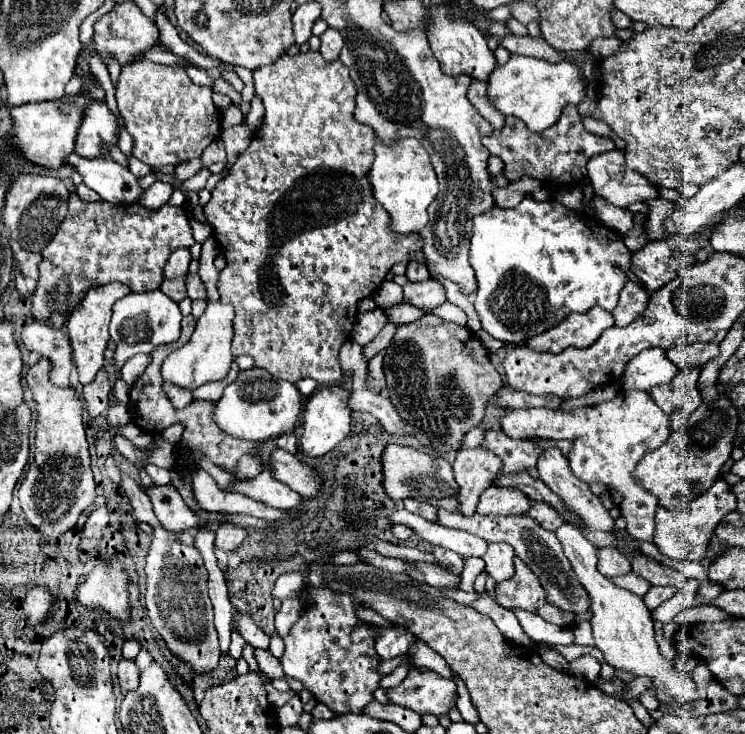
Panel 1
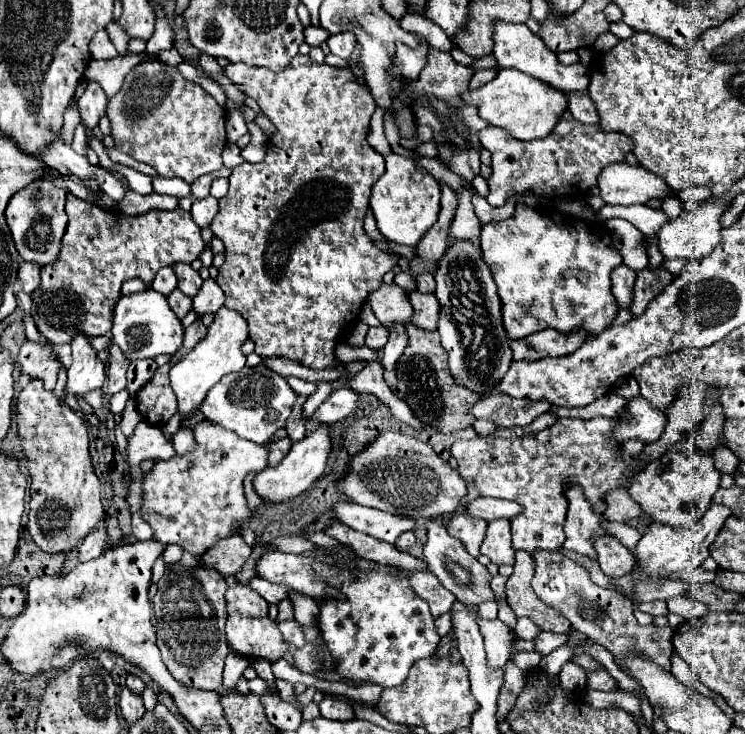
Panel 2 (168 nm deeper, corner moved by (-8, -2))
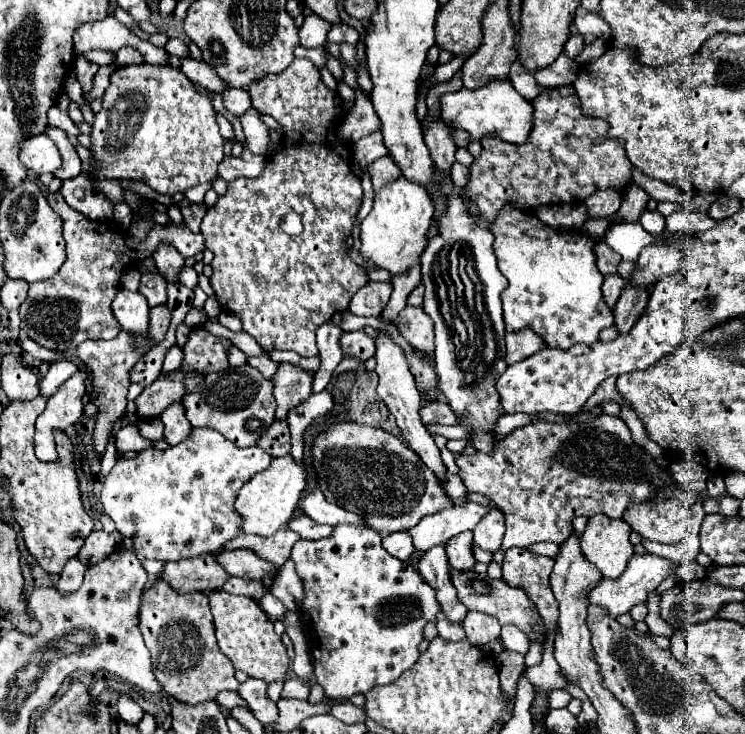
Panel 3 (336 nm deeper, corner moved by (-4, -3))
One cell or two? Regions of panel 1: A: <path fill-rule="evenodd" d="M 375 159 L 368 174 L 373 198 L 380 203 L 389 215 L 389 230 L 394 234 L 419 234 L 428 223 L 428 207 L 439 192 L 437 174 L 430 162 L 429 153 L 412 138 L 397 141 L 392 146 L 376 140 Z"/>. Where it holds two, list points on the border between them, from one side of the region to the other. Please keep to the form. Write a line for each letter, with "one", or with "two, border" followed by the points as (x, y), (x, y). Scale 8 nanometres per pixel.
A: one

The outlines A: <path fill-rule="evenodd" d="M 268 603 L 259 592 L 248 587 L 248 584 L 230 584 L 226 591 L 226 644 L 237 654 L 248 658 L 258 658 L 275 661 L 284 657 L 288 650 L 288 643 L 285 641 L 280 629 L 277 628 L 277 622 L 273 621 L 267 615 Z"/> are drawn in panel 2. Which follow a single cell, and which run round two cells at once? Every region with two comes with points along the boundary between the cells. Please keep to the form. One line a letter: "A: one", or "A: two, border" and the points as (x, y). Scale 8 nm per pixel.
A: one

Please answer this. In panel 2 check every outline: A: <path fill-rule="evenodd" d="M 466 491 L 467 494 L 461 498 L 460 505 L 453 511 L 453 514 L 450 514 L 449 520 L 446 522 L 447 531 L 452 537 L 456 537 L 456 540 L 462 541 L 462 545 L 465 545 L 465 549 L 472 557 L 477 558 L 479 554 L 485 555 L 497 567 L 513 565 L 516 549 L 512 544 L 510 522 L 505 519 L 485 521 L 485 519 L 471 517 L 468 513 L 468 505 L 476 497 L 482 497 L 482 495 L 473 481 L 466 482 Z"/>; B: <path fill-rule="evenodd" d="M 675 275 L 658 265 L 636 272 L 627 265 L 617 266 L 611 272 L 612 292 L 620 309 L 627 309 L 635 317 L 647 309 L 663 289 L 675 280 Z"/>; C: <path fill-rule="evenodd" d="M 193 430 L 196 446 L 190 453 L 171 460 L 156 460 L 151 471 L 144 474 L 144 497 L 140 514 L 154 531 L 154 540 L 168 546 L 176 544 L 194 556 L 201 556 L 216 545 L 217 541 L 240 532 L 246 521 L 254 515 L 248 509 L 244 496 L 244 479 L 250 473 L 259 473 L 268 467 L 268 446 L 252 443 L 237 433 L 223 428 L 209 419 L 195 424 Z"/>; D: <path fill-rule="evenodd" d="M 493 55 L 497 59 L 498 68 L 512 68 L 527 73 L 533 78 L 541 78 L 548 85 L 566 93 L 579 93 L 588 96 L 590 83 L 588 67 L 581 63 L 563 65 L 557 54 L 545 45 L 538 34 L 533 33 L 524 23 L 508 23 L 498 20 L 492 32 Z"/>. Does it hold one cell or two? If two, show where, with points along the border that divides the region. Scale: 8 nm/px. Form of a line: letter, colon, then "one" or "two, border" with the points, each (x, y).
A: two, border (488, 521), (484, 538), (480, 544), (480, 553)
B: two, border (636, 272), (633, 297), (629, 306), (630, 310)
C: one
D: one

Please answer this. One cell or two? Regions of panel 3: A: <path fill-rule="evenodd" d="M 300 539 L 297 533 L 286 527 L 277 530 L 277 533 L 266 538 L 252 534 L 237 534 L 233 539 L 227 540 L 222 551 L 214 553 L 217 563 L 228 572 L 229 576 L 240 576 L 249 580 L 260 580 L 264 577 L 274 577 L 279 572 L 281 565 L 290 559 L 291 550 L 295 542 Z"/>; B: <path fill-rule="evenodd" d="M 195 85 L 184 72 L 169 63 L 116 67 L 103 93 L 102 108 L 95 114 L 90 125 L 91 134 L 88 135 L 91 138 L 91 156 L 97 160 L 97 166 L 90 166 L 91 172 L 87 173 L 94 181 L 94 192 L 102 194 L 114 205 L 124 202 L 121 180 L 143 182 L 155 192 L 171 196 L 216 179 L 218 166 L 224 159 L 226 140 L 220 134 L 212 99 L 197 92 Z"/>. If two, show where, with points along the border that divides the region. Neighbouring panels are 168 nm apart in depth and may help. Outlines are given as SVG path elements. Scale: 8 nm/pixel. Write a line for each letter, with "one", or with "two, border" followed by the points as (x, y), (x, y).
A: two, border (223, 549), (250, 549), (260, 557), (275, 563), (279, 567)
B: one

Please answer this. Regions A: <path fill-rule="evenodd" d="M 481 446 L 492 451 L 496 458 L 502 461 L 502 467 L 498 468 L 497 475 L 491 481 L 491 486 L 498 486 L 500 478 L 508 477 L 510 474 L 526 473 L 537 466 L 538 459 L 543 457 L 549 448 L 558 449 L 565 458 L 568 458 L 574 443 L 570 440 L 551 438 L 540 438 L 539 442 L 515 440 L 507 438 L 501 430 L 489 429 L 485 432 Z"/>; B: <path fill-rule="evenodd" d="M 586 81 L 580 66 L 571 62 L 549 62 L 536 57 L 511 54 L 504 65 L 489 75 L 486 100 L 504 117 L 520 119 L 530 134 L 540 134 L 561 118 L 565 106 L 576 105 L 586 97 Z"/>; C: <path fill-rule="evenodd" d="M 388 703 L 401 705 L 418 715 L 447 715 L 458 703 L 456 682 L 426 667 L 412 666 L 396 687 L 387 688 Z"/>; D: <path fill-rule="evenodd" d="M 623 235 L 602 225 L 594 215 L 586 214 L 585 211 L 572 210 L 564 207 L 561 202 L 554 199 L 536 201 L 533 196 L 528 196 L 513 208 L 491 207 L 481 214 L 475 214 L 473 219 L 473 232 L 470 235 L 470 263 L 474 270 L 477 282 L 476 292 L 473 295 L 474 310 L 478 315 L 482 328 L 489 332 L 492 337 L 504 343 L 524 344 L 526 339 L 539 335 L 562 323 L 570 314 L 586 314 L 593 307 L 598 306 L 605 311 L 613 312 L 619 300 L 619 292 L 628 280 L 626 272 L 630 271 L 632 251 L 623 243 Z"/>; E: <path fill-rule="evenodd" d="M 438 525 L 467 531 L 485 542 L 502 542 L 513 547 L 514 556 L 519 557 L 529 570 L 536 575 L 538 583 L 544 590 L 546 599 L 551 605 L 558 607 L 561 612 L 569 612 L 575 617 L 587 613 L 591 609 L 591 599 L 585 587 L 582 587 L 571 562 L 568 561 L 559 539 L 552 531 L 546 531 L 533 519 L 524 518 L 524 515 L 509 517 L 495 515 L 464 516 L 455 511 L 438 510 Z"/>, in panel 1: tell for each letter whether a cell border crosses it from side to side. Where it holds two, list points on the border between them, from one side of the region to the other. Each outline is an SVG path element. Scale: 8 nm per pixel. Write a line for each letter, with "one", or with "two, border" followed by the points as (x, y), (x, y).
A: one
B: one
C: one
D: one
E: one

